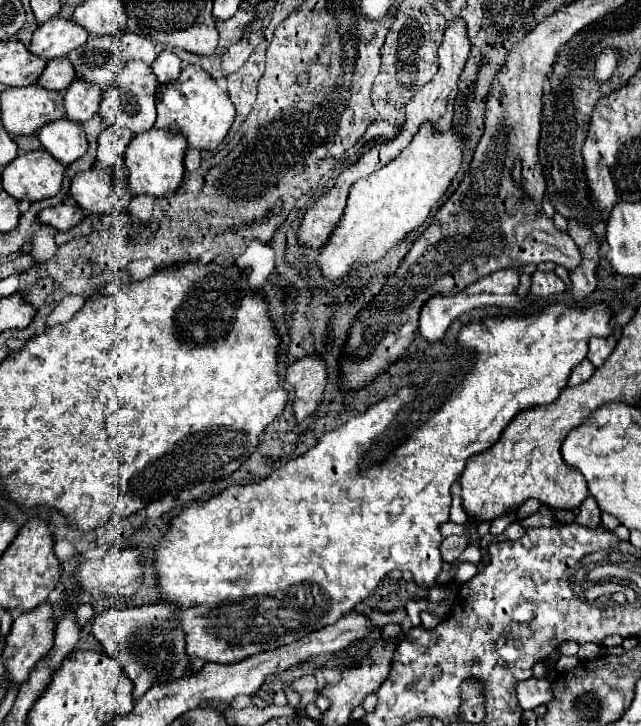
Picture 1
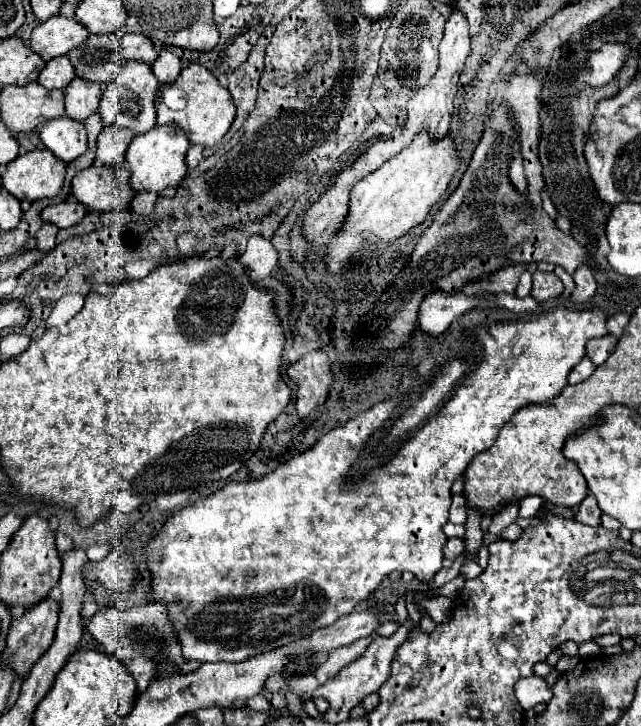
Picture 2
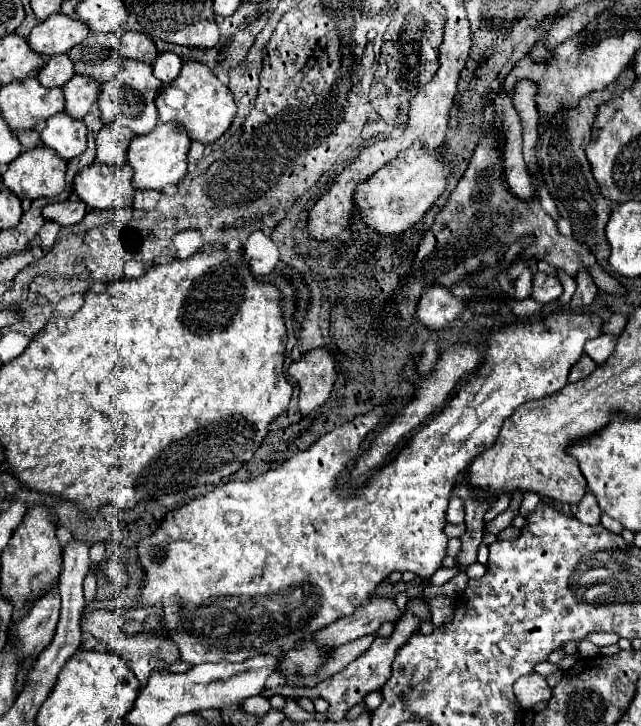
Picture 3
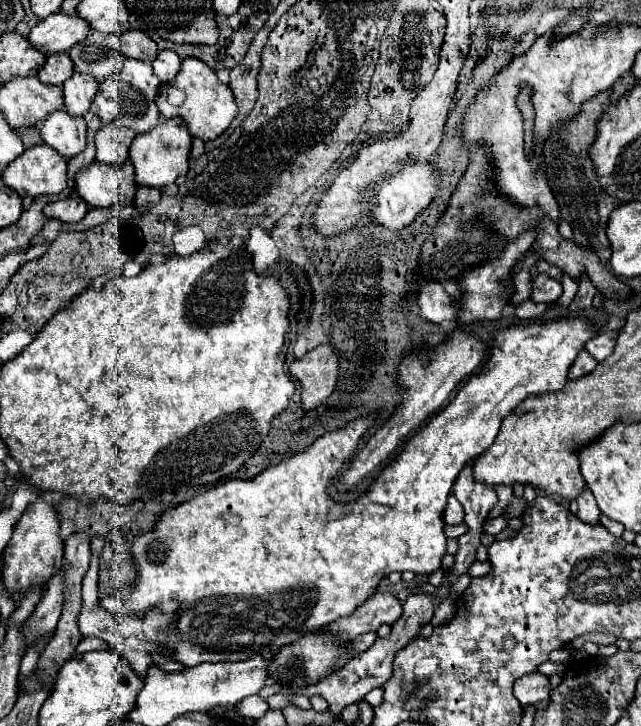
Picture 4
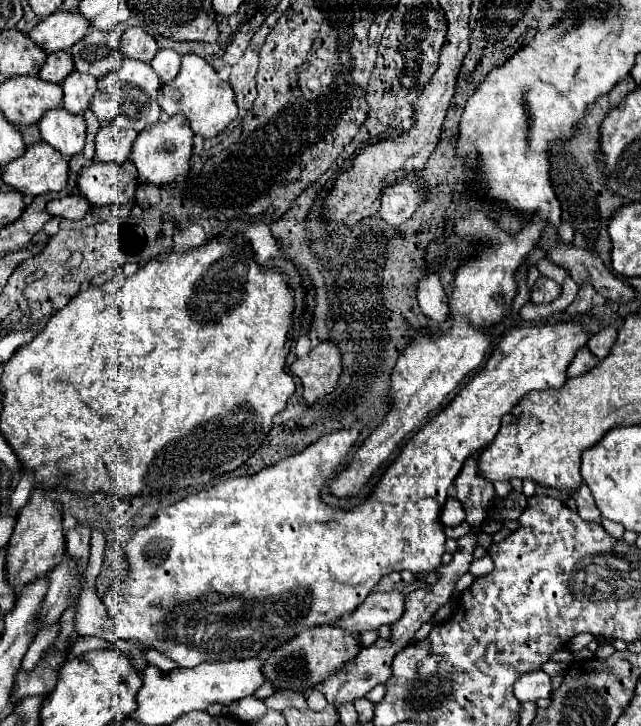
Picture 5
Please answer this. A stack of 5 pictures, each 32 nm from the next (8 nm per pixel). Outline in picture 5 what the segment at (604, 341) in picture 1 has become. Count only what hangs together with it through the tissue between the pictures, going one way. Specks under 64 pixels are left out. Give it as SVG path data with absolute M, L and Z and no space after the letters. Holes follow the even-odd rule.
M604 328L598 334L594 334L586 346L588 346L588 350L592 350L592 354L596 358L602 360L610 354L610 348L614 342L616 342L616 328Z

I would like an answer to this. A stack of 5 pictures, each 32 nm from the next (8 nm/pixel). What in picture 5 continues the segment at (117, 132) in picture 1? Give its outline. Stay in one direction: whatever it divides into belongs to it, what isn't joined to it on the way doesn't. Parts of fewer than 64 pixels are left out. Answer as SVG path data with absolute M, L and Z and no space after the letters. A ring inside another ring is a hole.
M106 124L96 134L96 158L100 162L122 164L128 160L134 140L136 140L134 130L116 128L112 124Z

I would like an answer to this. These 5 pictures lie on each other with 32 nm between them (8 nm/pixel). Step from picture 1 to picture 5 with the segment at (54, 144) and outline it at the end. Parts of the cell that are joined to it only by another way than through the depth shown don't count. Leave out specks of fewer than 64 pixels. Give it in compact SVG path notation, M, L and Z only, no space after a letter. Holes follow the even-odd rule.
M56 108L44 114L40 120L40 134L42 140L62 156L72 158L84 148L86 140L86 122L84 116L74 116L64 108Z

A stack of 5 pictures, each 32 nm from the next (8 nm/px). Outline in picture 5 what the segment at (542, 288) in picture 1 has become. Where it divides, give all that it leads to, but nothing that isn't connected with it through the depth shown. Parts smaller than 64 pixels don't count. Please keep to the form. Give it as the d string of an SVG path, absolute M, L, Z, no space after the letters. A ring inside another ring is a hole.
M540 276L540 278L536 280L536 284L532 286L532 296L530 296L530 302L532 302L532 304L554 302L554 300L560 296L560 292L562 292L560 284L556 284L552 278Z

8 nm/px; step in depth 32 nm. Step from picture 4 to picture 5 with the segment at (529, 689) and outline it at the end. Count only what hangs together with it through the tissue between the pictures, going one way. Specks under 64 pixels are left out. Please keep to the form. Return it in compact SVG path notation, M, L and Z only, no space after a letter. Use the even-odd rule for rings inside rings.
M542 670L528 672L520 676L514 684L514 694L520 702L538 702L540 698L548 698L550 692L550 676Z

